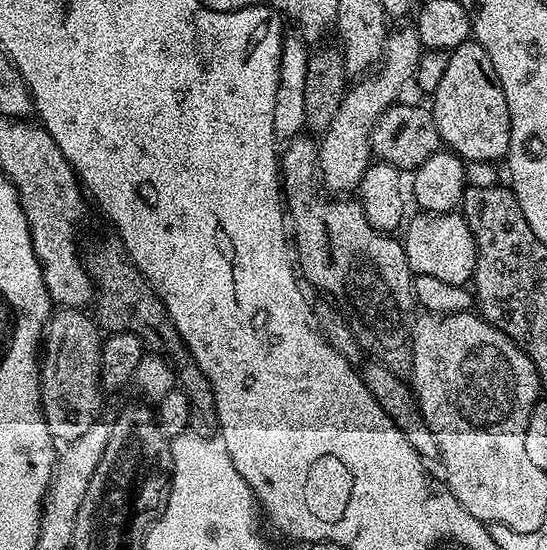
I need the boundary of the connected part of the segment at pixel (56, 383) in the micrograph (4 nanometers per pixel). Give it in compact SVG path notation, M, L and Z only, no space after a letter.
M60 308L48 319L48 325L44 327L42 339L42 361L40 363L40 407L44 413L44 419L48 430L57 443L67 444L78 440L82 432L90 429L101 417L100 405L103 404L105 395L100 384L100 344L102 331L91 317L84 315L83 309L69 310Z

